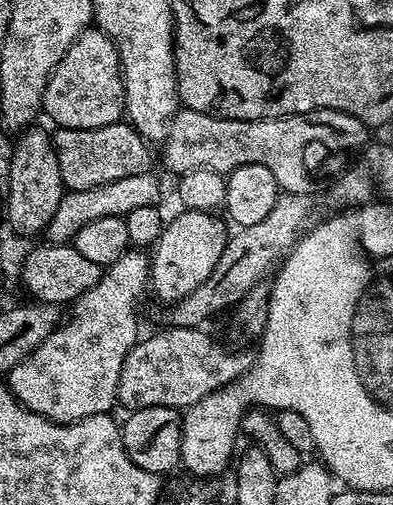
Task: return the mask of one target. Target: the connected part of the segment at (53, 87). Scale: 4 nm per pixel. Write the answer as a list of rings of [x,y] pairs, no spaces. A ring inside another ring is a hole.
[[[84,29],[66,55],[62,55],[46,83],[42,113],[53,121],[53,126],[61,129],[97,129],[117,124],[125,116],[124,81],[120,78],[118,51],[102,30]]]

